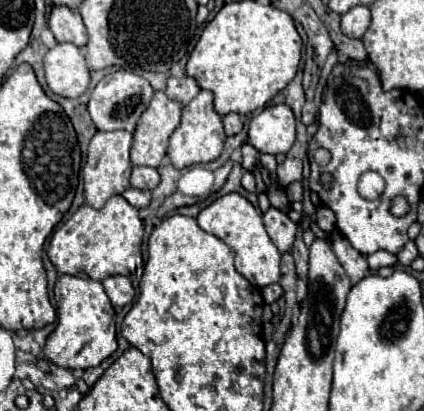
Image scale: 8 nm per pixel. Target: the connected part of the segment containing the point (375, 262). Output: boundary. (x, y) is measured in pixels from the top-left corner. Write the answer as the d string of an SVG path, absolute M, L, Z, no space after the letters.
M382 250L368 256L368 266L370 266L372 270L378 270L378 268L382 268L382 266L396 266L396 262L398 262L398 258L396 258L394 254L382 252Z

